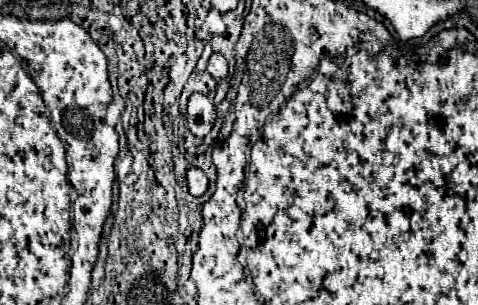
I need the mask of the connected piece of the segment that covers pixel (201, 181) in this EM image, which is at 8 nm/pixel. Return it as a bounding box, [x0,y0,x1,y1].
[187,166,209,196]

